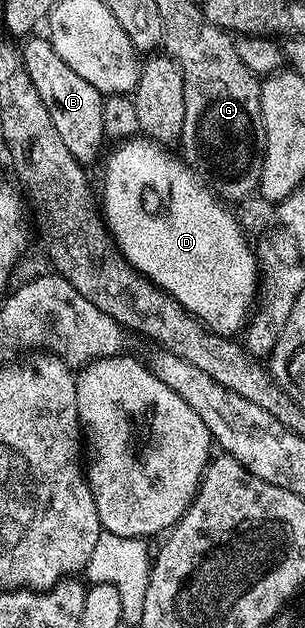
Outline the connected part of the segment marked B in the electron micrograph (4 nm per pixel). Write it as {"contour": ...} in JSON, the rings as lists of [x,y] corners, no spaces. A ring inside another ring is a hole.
{"contour":[[[34,35],[21,46],[24,67],[28,69],[28,79],[40,91],[40,99],[44,99],[44,107],[48,107],[48,115],[52,123],[56,123],[56,131],[60,131],[60,139],[64,139],[64,147],[72,151],[77,161],[89,163],[98,157],[104,142],[104,115],[102,114],[103,94],[98,92],[88,79],[80,79],[60,55],[52,47],[45,36]]]}

